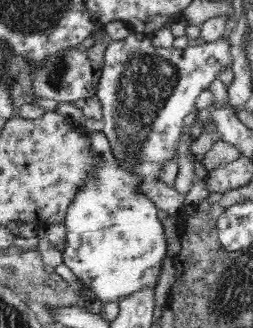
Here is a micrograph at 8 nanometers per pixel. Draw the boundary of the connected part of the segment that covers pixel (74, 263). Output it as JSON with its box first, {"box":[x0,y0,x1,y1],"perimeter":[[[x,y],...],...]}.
{"box":[62,131,168,302],"perimeter":[[[93,131],[90,135],[91,146],[89,152],[93,156],[99,156],[99,164],[95,166],[94,174],[91,174],[87,186],[73,199],[69,205],[64,222],[66,226],[67,248],[62,252],[64,264],[80,278],[86,288],[94,292],[96,298],[103,302],[119,302],[121,296],[127,296],[129,292],[135,292],[137,288],[143,288],[147,284],[158,284],[160,269],[163,259],[168,252],[168,244],[164,236],[164,227],[157,216],[158,208],[155,203],[141,195],[141,191],[135,189],[142,181],[139,176],[126,172],[117,159],[113,157],[113,149],[109,145],[105,132]]]}

